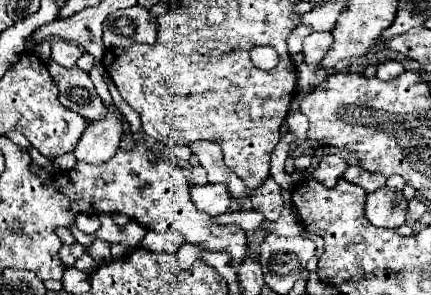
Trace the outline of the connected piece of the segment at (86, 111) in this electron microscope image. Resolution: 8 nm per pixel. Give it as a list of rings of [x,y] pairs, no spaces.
[[[48,60],[48,72],[58,84],[60,96],[58,100],[78,112],[80,116],[88,120],[100,120],[106,116],[106,106],[102,104],[100,96],[96,94],[96,88],[88,76],[88,72],[80,70],[78,66],[74,68],[64,68],[56,64],[54,60]]]

